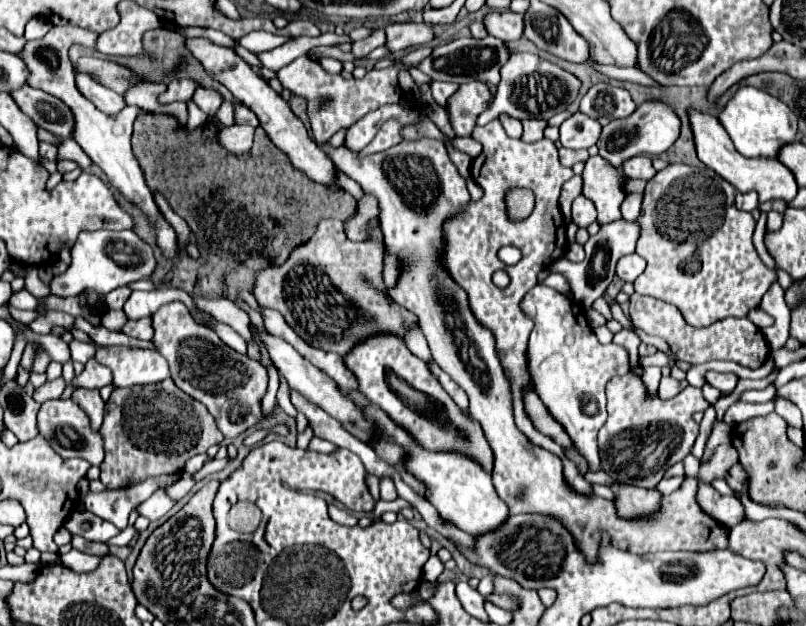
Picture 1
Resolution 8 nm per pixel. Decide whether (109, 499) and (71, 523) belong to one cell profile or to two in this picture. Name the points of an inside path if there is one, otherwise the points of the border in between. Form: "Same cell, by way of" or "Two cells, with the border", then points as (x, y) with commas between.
Two cells, with the border (85, 509), (91, 510), (97, 517), (108, 520), (108, 522), (117, 526), (117, 529), (121, 531)

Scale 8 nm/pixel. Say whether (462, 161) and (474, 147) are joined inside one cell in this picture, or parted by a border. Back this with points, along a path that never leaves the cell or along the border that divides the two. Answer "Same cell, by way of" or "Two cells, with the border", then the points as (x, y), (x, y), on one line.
Two cells, with the border (451, 143), (452, 146), (456, 148), (456, 150), (460, 150), (460, 152), (468, 154), (468, 156), (470, 156), (470, 158), (473, 159)

